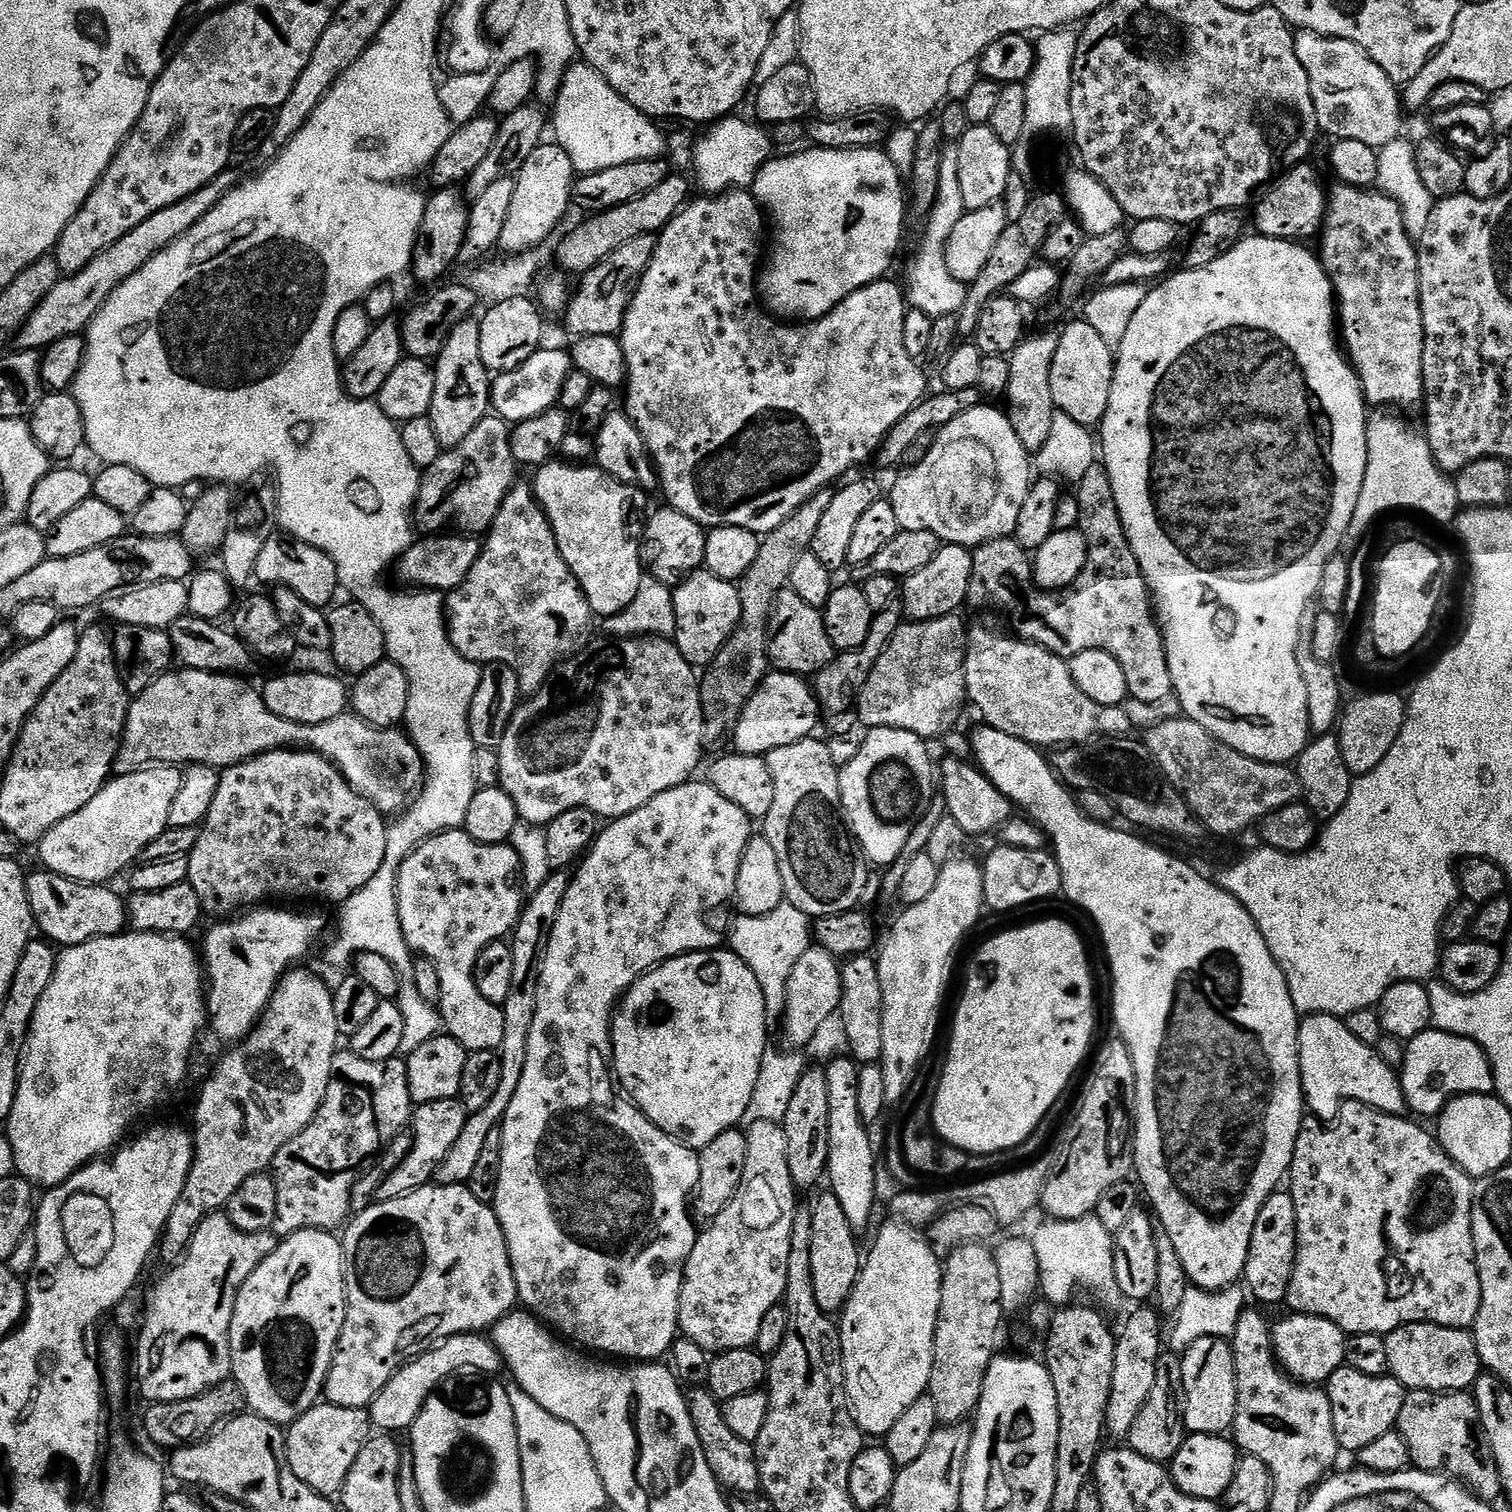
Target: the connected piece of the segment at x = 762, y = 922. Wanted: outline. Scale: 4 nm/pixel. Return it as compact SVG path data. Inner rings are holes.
M787 902L761 916L737 915L730 924L730 951L738 954L746 966L750 966L758 986L762 986L762 998L766 1002L769 1021L776 1022L784 1015L786 990L798 958L806 954L814 940L813 921L802 910ZM732 940L732 944L731 944Z

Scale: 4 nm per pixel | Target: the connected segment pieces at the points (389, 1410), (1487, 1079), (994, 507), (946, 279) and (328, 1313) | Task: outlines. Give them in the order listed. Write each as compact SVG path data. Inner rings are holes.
M461 1334L423 1352L415 1360L409 1360L382 1386L382 1390L372 1399L370 1415L373 1429L384 1434L407 1433L418 1418L422 1406L443 1385L444 1381L461 1374L479 1374L484 1378L495 1377L499 1368L505 1367L500 1351L492 1345L491 1339L484 1334ZM476 1372L476 1373L472 1373Z
M1427 1030L1418 1033L1407 1041L1404 1050L1404 1064L1398 1069L1400 1086L1404 1091L1404 1102L1407 1111L1417 1112L1420 1116L1439 1117L1440 1112L1456 1096L1478 1096L1493 1091L1492 1067L1488 1056L1480 1049L1478 1042L1461 1036L1451 1036L1445 1032Z
M981 402L977 408L970 410L966 414L962 414L954 422L950 422L945 428L939 429L935 433L936 441L931 447L930 452L922 462L909 467L907 470L901 471L900 477L896 480L896 485L892 488L890 499L894 506L894 514L898 514L898 522L903 530L926 530L930 534L934 534L944 544L957 544L969 550L975 550L981 544L990 542L991 540L1002 540L1011 537L1015 533L1018 526L1018 514L1022 510L1022 505L1026 500L1026 494L1034 483L1034 464L1030 459L1030 453L1022 446L1022 442L1018 442L1018 434L1014 434L1014 426L1008 420L1007 415L1003 411L1000 412L996 408L991 408L991 403Z
M948 154L940 161L940 185L938 198L923 225L924 237L908 264L908 284L906 283L906 304L908 308L922 310L922 314L930 317L956 316L964 307L968 289L958 282L946 270L946 242L950 242L950 234L954 234L954 226L962 222L964 217L962 190L958 187L958 162L955 155Z
M307 1228L283 1237L275 1250L246 1278L234 1302L230 1322L232 1376L242 1390L244 1403L255 1415L287 1426L321 1399L324 1383L346 1322L348 1299L344 1293L344 1246L332 1232Z

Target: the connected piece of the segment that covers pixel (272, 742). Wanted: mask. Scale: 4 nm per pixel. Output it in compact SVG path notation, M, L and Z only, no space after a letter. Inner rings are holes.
M172 670L168 675L158 678L158 682L154 682L143 694L135 697L131 701L128 710L128 724L124 728L124 737L127 738L128 744L134 750L134 756L137 756L144 766L191 766L194 764L208 764L211 768L223 770L232 764L241 764L244 760L251 759L252 756L260 756L263 752L273 752L276 748L295 748L297 750L311 750L317 752L318 755L324 756L327 760L340 771L349 786L358 794L362 794L362 798L366 798L376 807L377 810L383 812L385 817L392 818L404 811L409 804L415 800L420 793L420 789L424 786L424 777L426 769L424 767L424 756L416 748L416 744L410 739L407 731L397 730L395 728L375 728L366 722L362 722L354 714L345 714L338 718L330 718L330 722L322 722L321 724L299 724L298 722L290 722L278 718L278 714L274 714L266 706L263 695L259 691L256 692L248 684L243 684L243 679L235 676L219 676L213 672L199 672L198 670Z

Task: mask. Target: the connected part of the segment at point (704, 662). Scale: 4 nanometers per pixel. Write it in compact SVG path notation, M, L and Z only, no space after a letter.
M697 570L689 572L671 591L677 619L674 635L676 648L686 662L694 666L707 666L738 626L738 618L742 614L739 587L733 581L718 578L710 571Z

